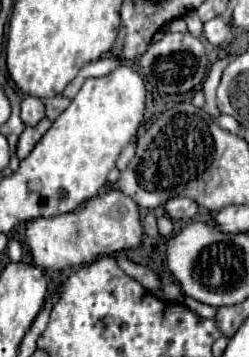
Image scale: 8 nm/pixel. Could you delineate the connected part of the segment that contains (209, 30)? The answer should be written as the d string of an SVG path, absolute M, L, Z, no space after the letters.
M212 18L212 20L204 22L202 34L204 34L204 38L206 38L210 44L220 46L222 42L228 40L228 36L230 36L230 26L228 26L222 18Z

